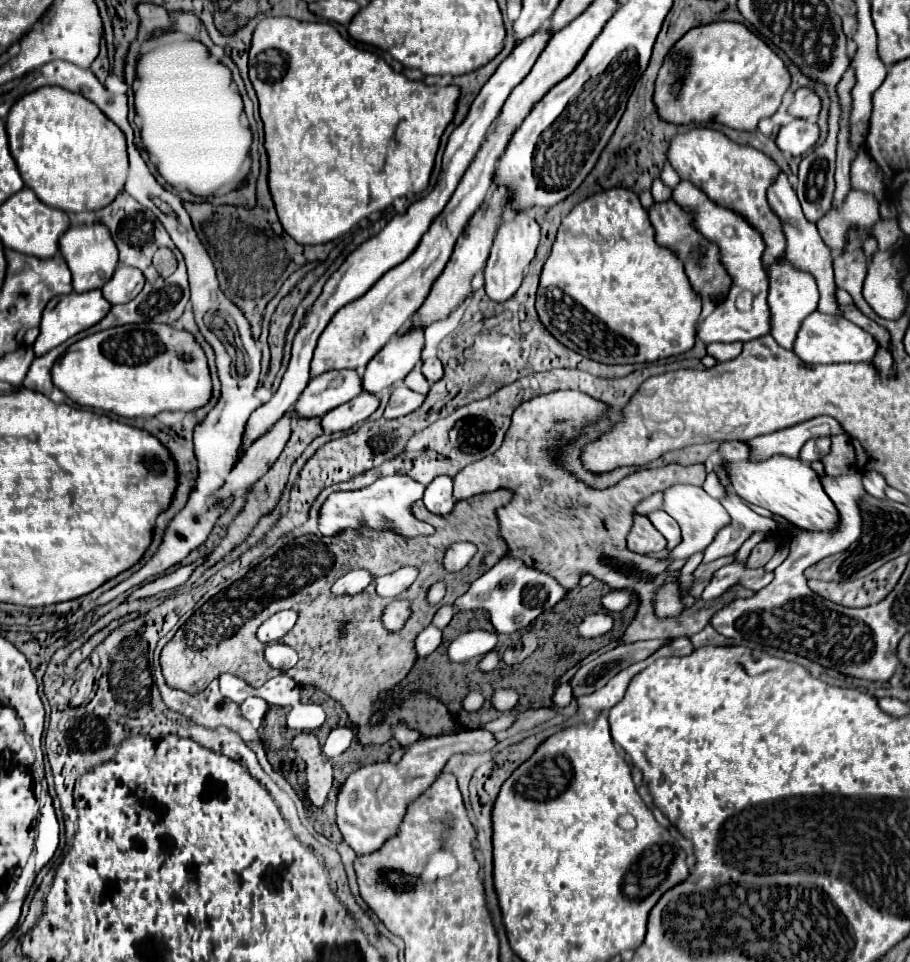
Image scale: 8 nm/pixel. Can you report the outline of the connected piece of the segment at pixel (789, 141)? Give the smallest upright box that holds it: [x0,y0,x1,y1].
[776,119,820,157]

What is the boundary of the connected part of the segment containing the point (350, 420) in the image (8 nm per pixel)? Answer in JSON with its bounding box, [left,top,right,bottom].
[320,393,378,433]

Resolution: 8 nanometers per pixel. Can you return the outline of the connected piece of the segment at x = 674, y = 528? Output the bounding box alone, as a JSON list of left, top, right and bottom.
[648,511,680,551]

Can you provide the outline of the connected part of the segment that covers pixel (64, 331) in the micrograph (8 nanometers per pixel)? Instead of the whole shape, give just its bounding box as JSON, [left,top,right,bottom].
[34,291,110,357]

